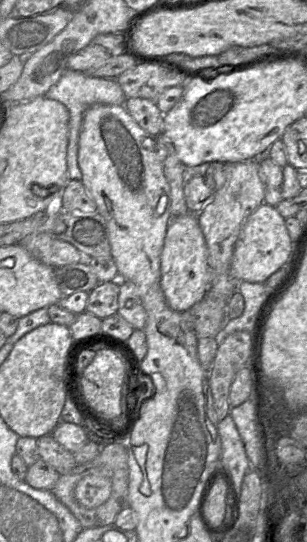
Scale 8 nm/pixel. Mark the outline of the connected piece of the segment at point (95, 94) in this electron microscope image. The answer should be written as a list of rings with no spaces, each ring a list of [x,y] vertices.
[[[67,69],[59,81],[45,93],[44,97],[61,102],[69,111],[67,171],[69,179],[82,181],[82,172],[78,164],[78,150],[79,134],[86,111],[95,104],[124,105],[126,96],[116,79],[92,77],[80,71]]]

